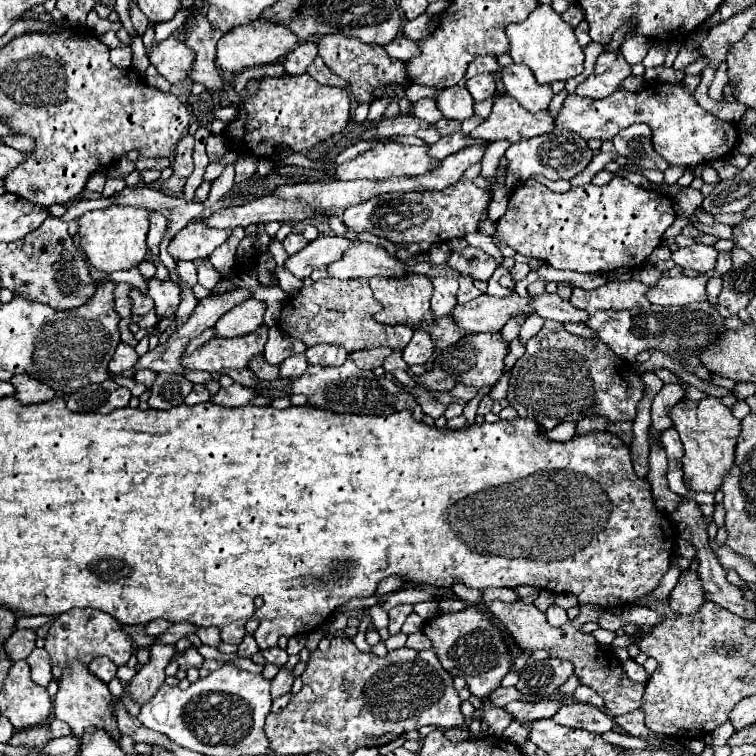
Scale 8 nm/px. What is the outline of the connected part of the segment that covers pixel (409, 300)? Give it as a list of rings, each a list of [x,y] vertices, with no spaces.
[[[404,275],[404,277],[378,277],[370,281],[370,287],[374,291],[374,299],[382,305],[382,311],[378,311],[374,317],[380,323],[396,325],[418,325],[420,321],[432,321],[432,309],[430,309],[430,297],[432,297],[432,281],[426,275]]]

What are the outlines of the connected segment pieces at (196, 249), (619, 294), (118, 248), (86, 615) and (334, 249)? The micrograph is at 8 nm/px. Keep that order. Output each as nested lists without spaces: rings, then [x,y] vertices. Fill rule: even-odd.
[[[194,221],[186,225],[168,245],[172,257],[180,261],[194,261],[194,259],[208,259],[210,253],[220,247],[232,235],[230,229],[214,229],[200,225]]]
[[[610,281],[594,291],[574,289],[570,303],[578,309],[584,309],[588,313],[594,313],[598,309],[612,309],[612,311],[624,311],[624,309],[642,309],[648,307],[646,299],[648,287],[640,281]]]
[[[110,205],[108,209],[88,211],[80,217],[82,249],[86,251],[90,263],[104,271],[124,271],[132,269],[146,257],[146,233],[148,233],[148,209],[146,207],[128,207],[128,205]]]
[[[72,609],[68,613],[58,615],[46,635],[46,645],[44,645],[44,649],[50,655],[54,681],[60,679],[60,673],[66,667],[66,663],[74,661],[74,659],[88,661],[90,657],[96,659],[96,657],[104,655],[110,661],[114,661],[116,665],[124,665],[132,655],[132,647],[134,645],[128,639],[128,635],[120,629],[120,623],[112,615],[108,615],[104,611],[96,611],[96,609]]]
[[[326,235],[310,241],[300,253],[290,255],[288,261],[284,263],[284,269],[290,271],[296,279],[306,279],[310,273],[318,267],[326,267],[330,261],[340,259],[344,249],[348,249],[352,241],[348,237],[338,237],[338,235]]]

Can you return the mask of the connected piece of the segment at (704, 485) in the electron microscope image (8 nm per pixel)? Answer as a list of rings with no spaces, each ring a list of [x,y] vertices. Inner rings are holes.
[[[704,397],[700,401],[682,399],[674,407],[670,407],[668,415],[684,445],[682,467],[684,467],[686,487],[692,491],[716,493],[722,485],[722,477],[730,471],[734,463],[734,449],[736,449],[736,439],[740,435],[740,421],[716,397]]]

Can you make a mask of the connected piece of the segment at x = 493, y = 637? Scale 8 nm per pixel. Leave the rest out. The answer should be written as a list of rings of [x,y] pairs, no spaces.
[[[470,605],[460,613],[450,613],[450,615],[436,615],[424,625],[424,635],[432,641],[432,647],[442,663],[442,667],[450,675],[460,675],[466,679],[470,693],[482,699],[482,713],[484,721],[488,723],[488,735],[502,737],[504,729],[512,723],[512,717],[502,711],[500,707],[494,707],[490,703],[490,693],[500,687],[500,681],[504,675],[510,671],[510,653],[506,649],[506,643],[502,639],[500,629],[496,629],[490,621],[490,617],[480,611],[478,607]]]

